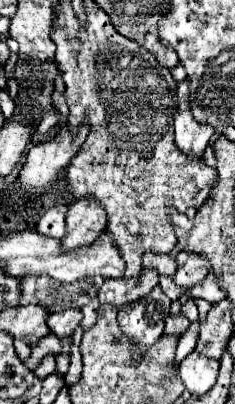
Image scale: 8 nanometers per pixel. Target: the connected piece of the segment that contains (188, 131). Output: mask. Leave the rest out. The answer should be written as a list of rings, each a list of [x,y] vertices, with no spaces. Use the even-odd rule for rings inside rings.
[[[190,110],[178,112],[174,118],[176,128],[176,146],[196,160],[204,158],[204,150],[210,144],[210,138],[214,136],[212,128],[206,128],[204,124],[198,124],[192,120]]]

